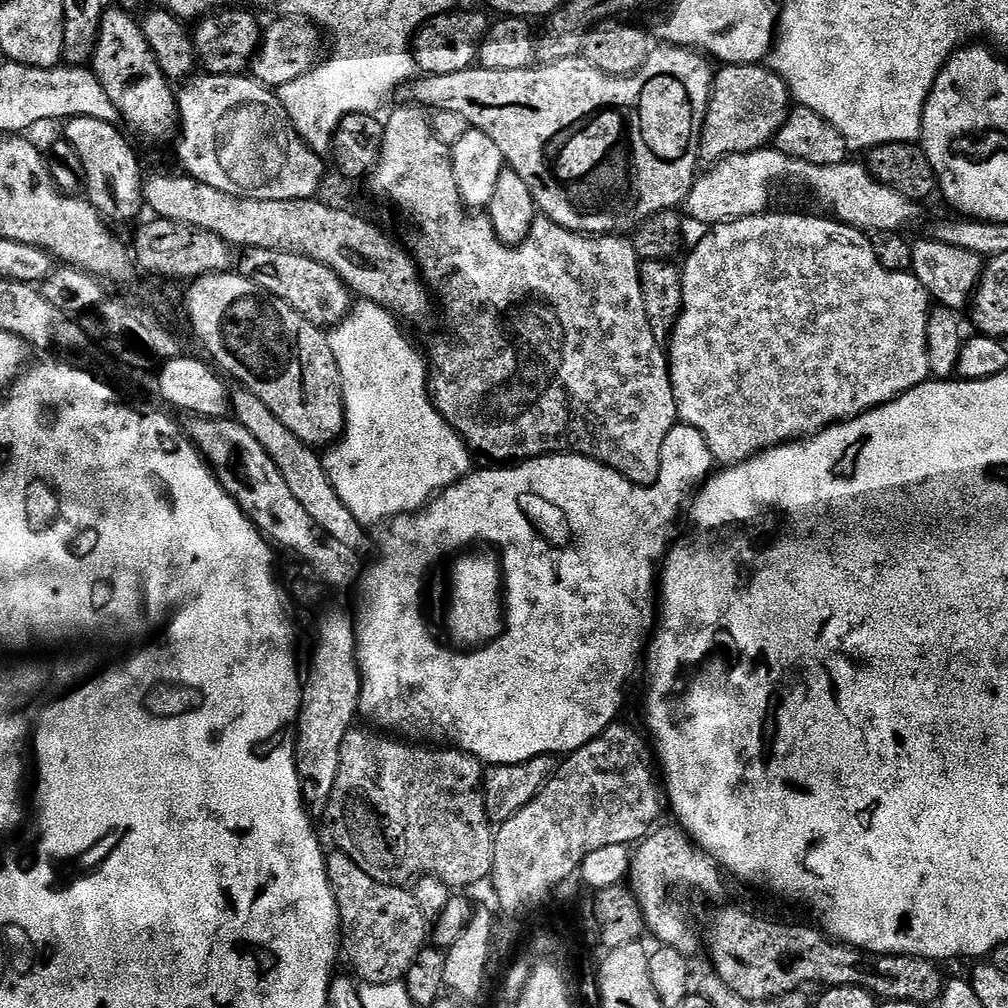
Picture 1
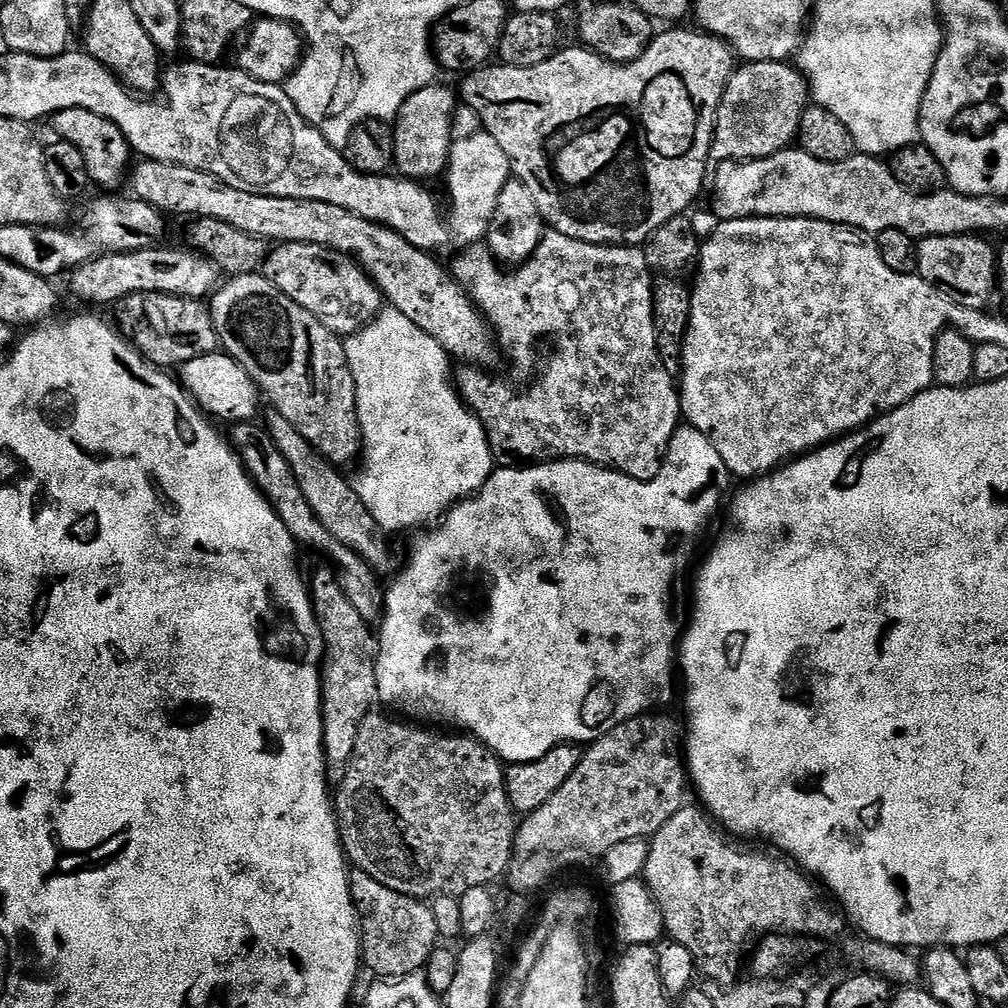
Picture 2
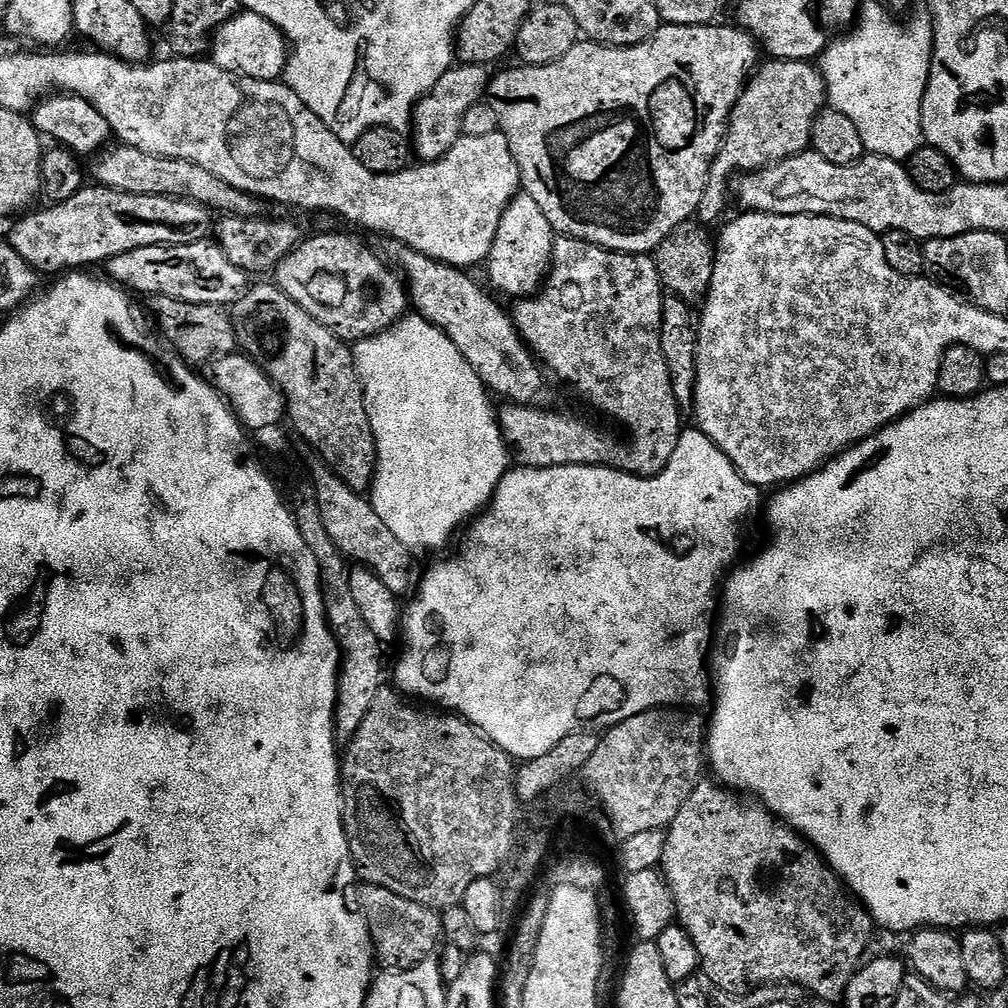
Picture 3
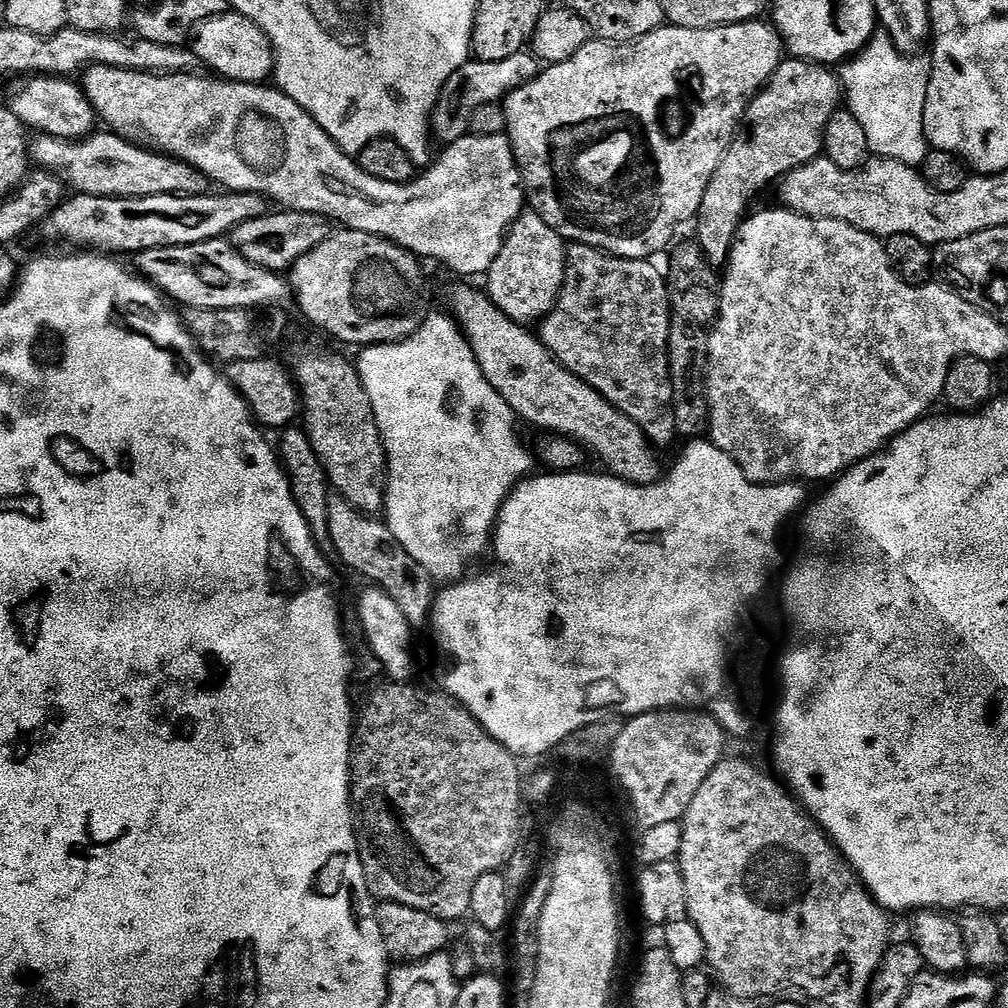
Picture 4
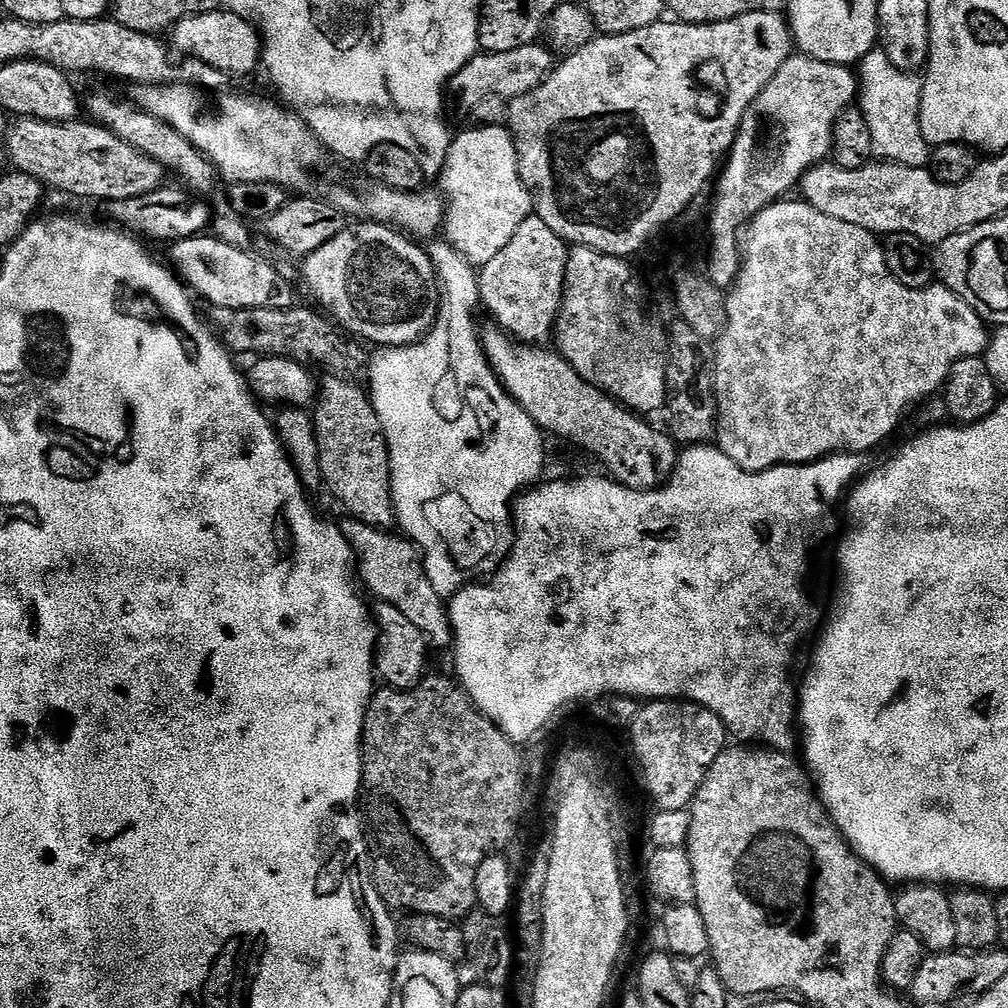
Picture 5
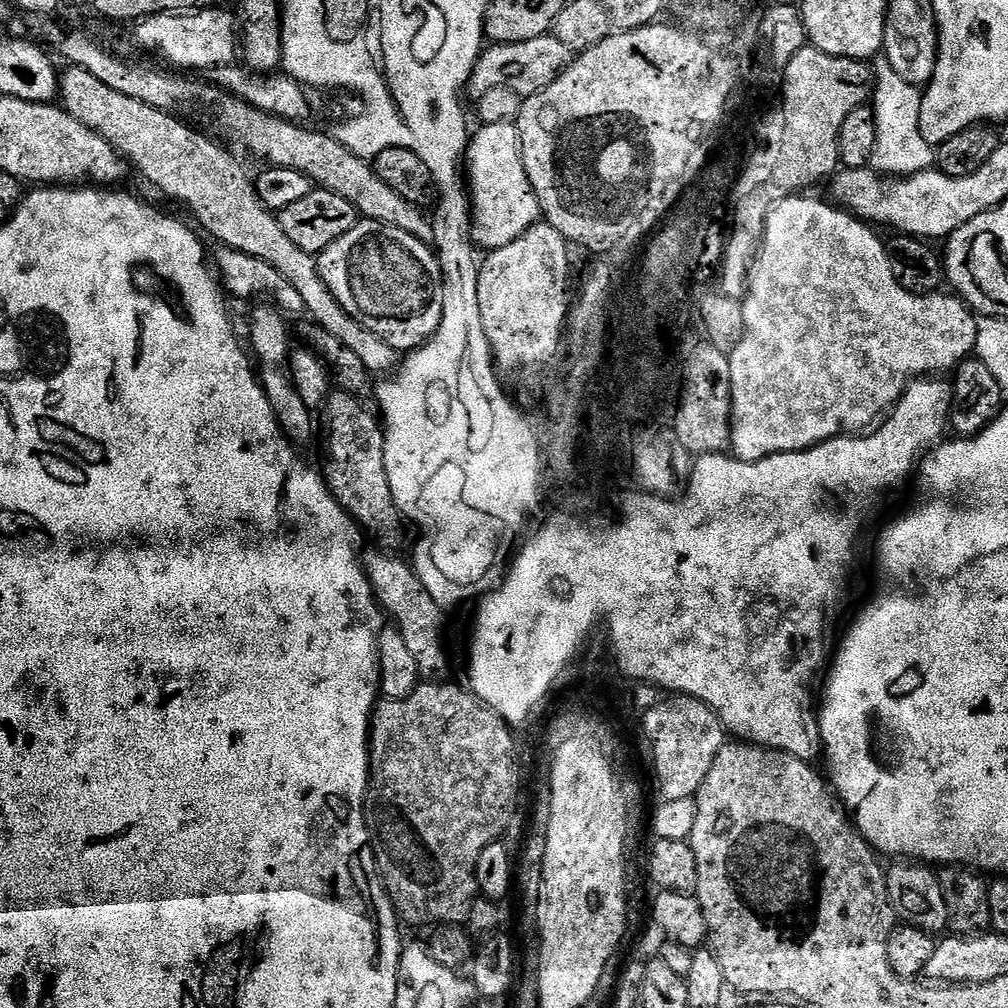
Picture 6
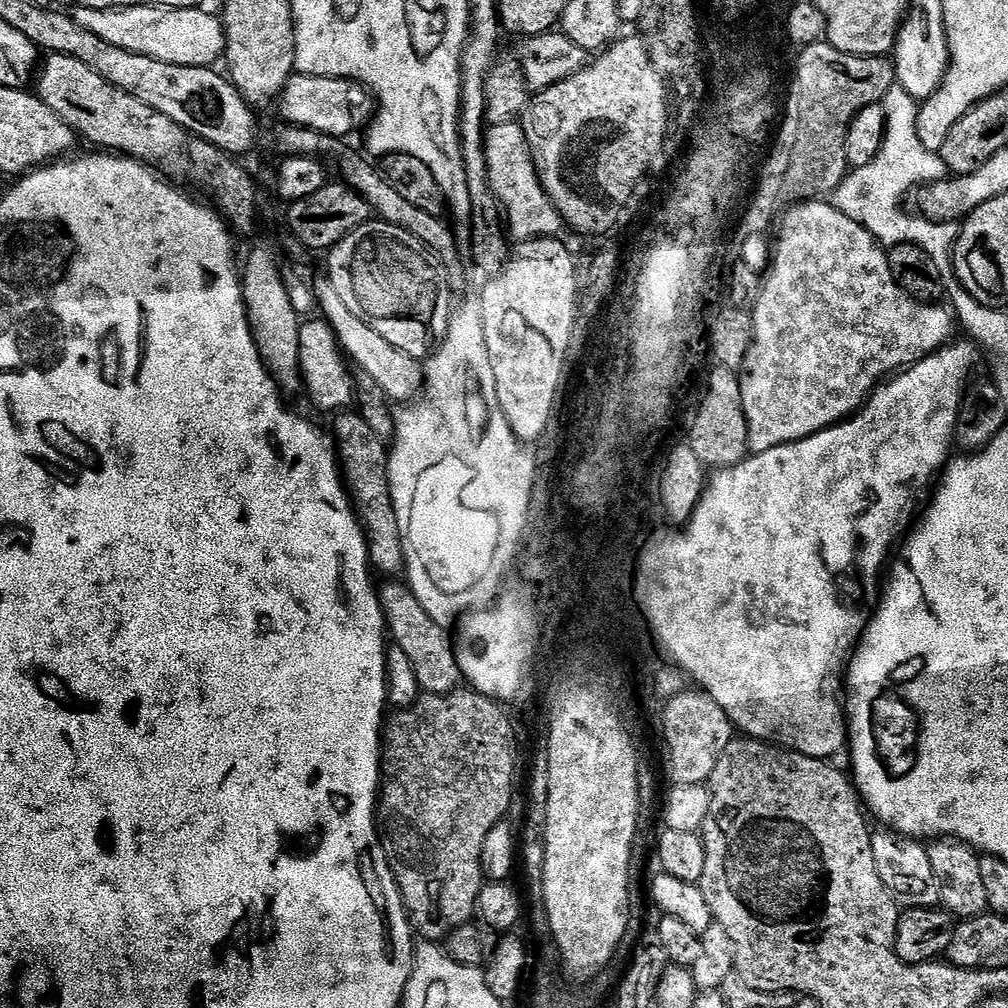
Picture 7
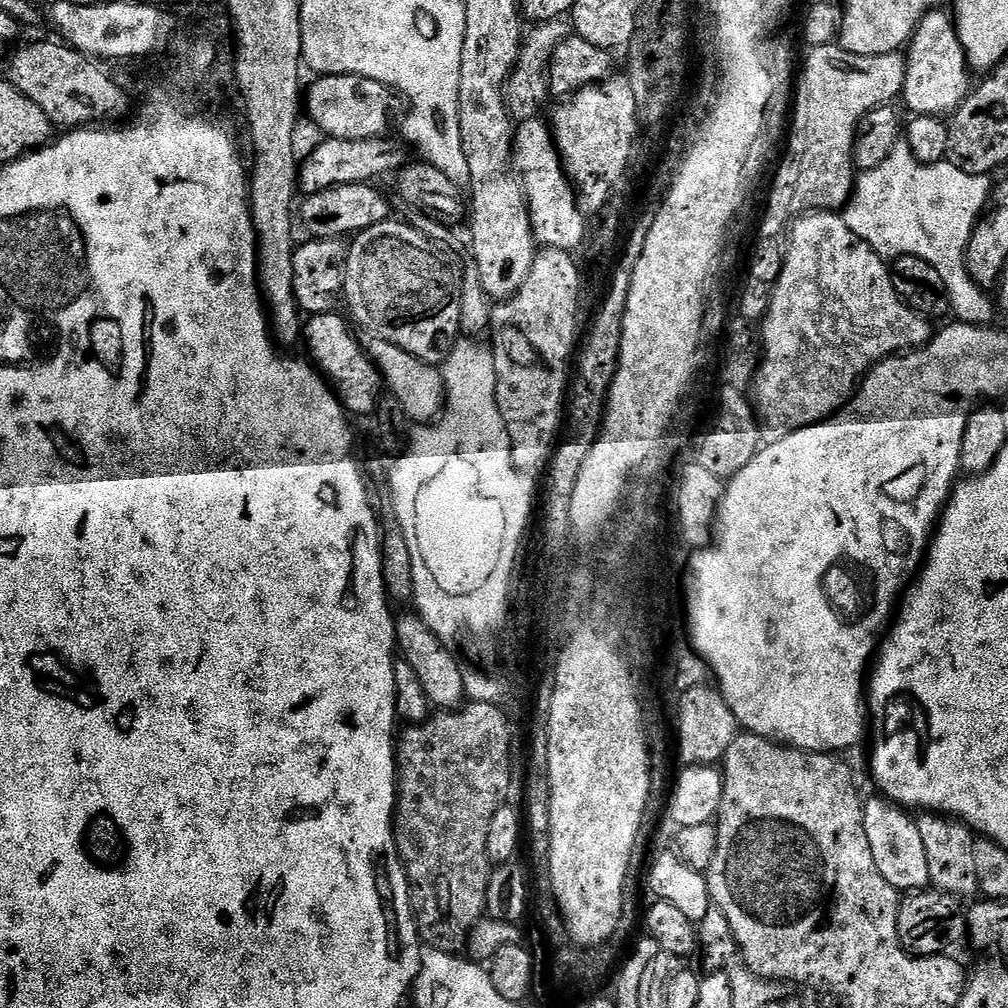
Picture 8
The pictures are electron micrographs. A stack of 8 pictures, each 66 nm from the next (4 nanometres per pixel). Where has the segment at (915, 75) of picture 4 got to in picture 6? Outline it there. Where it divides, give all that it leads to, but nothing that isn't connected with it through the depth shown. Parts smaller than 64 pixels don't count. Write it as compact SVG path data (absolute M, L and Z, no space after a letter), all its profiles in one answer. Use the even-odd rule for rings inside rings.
M880 58L875 61L874 91L870 97L870 107L878 122L878 142L872 155L872 164L877 172L892 178L907 178L916 172L929 171L935 165L933 145L928 144L920 133L921 95L921 89L917 85L894 74L887 60Z

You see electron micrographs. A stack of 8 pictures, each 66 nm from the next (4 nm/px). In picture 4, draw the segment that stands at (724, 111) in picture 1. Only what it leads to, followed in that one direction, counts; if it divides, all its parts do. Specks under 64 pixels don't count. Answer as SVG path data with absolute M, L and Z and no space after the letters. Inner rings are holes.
M785 59L776 68L776 73L768 79L768 83L751 97L746 109L746 124L748 120L748 140L733 139L724 149L724 156L714 170L710 182L706 186L706 194L702 198L702 206L694 217L696 224L695 243L700 246L709 269L723 269L728 263L732 239L740 229L748 203L759 194L763 188L777 183L785 174L821 155L824 147L824 127L829 118L837 112L842 104L842 85L837 73L831 67L814 64L811 60Z

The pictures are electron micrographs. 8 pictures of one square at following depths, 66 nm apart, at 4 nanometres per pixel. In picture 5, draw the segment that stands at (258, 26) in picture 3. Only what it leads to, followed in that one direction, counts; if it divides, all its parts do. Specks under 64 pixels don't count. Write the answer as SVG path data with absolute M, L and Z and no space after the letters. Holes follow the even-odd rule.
M217 10L182 18L171 29L170 40L178 50L202 58L202 62L210 62L210 66L227 72L233 78L248 76L262 64L262 37L257 25L237 12Z

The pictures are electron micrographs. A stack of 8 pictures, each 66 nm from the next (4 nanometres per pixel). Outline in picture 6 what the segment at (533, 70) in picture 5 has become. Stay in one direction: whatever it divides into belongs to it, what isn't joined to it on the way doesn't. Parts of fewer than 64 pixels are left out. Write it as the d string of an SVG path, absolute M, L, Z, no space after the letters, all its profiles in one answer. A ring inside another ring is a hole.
M555 34L530 38L530 42L517 44L492 44L485 47L476 59L472 68L472 76L466 85L467 95L472 95L473 101L480 100L482 94L495 88L510 86L521 98L527 98L546 90L566 71L574 59L574 54L566 42L562 42Z

